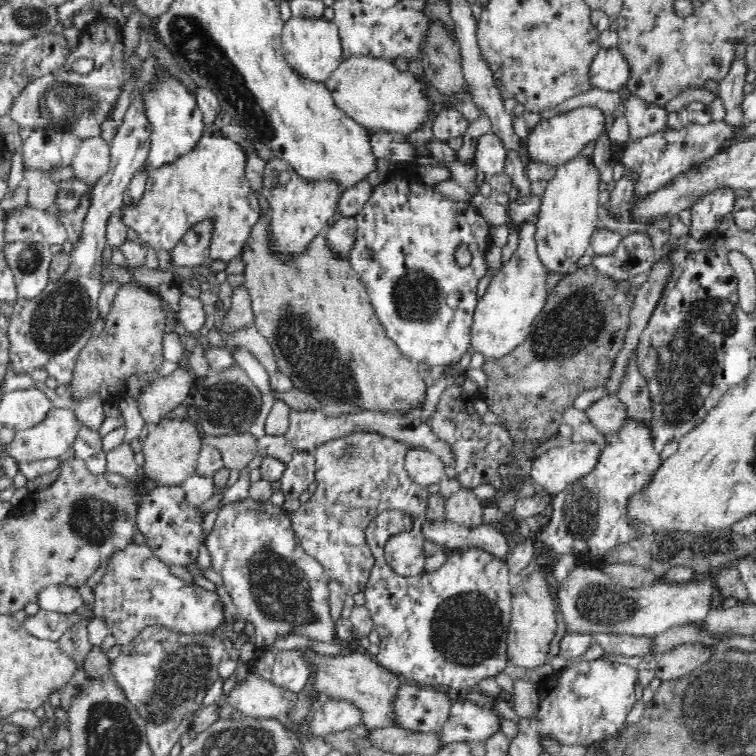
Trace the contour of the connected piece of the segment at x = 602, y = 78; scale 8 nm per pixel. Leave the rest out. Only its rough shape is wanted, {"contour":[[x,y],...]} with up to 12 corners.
{"contour":[[600,47],[591,69],[596,87],[620,91],[632,74],[620,47]]}

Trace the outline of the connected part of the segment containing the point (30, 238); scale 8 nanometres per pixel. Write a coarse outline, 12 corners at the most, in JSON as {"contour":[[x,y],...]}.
{"contour":[[21,208],[6,222],[6,242],[63,244],[50,212]]}

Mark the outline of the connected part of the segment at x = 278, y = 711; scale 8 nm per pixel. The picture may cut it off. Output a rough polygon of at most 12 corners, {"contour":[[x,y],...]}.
{"contour":[[251,673],[227,699],[244,717],[285,722],[297,693]]}

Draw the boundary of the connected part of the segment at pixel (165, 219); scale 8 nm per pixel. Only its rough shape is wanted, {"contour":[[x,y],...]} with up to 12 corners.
{"contour":[[209,129],[124,210],[169,251],[209,224],[212,263],[260,222],[249,148]]}

